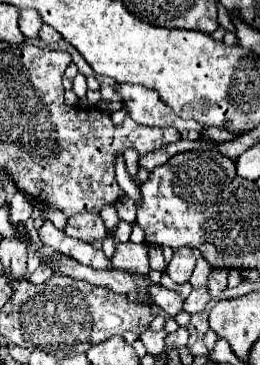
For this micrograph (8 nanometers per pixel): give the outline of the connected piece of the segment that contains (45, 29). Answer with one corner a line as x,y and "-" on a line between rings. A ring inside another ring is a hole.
43,24
43,26
41,26
41,32
39,32
39,38
41,38
45,44
53,44
53,42
59,42
59,40
61,40
61,34
59,34
55,28

